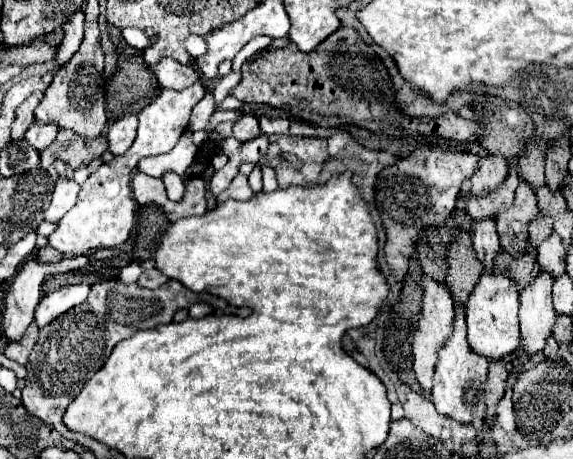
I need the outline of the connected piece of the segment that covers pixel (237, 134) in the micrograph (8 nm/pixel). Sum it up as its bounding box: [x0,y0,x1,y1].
[233,115,261,141]

